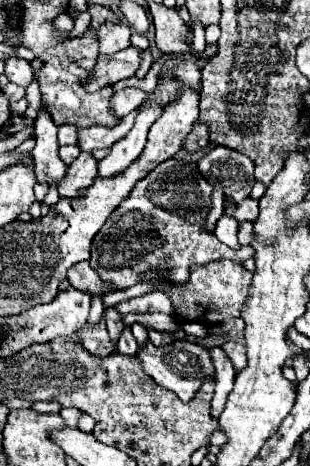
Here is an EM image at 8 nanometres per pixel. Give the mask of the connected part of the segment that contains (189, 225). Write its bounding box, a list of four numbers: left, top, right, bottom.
[89,157,255,289]

